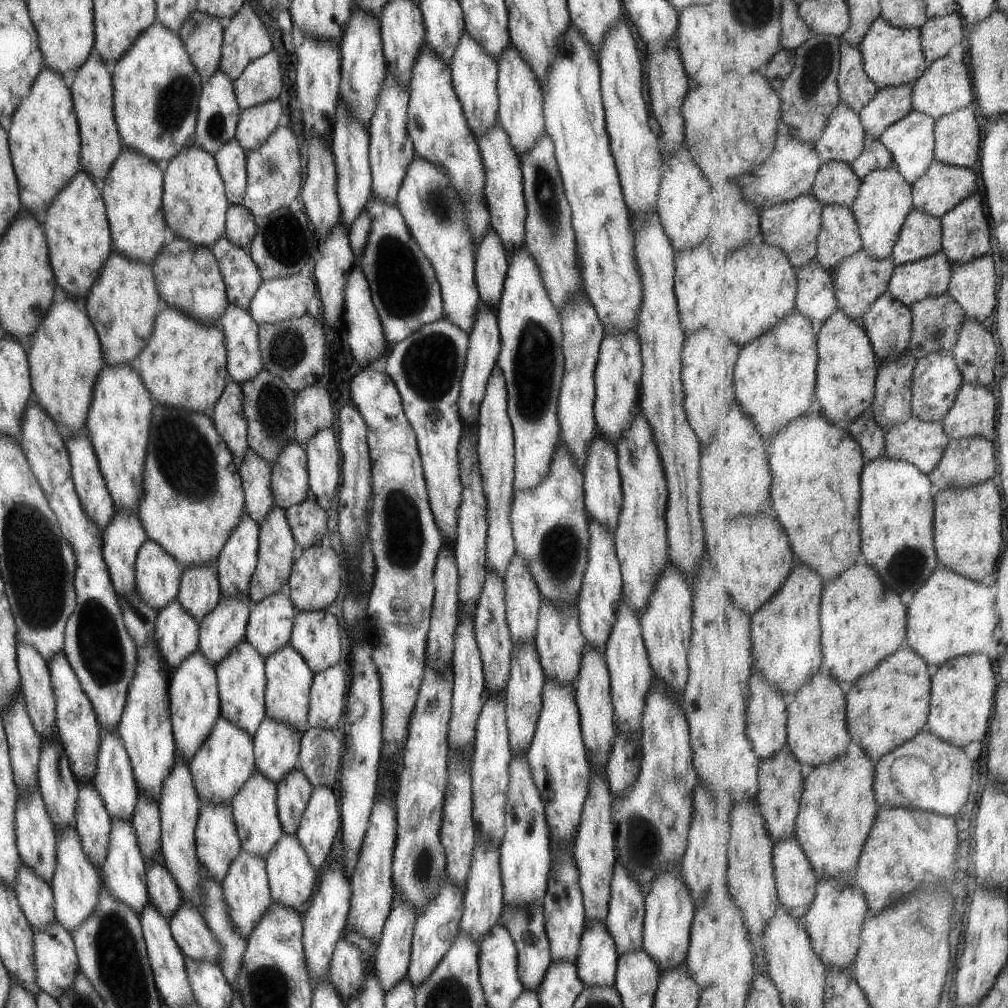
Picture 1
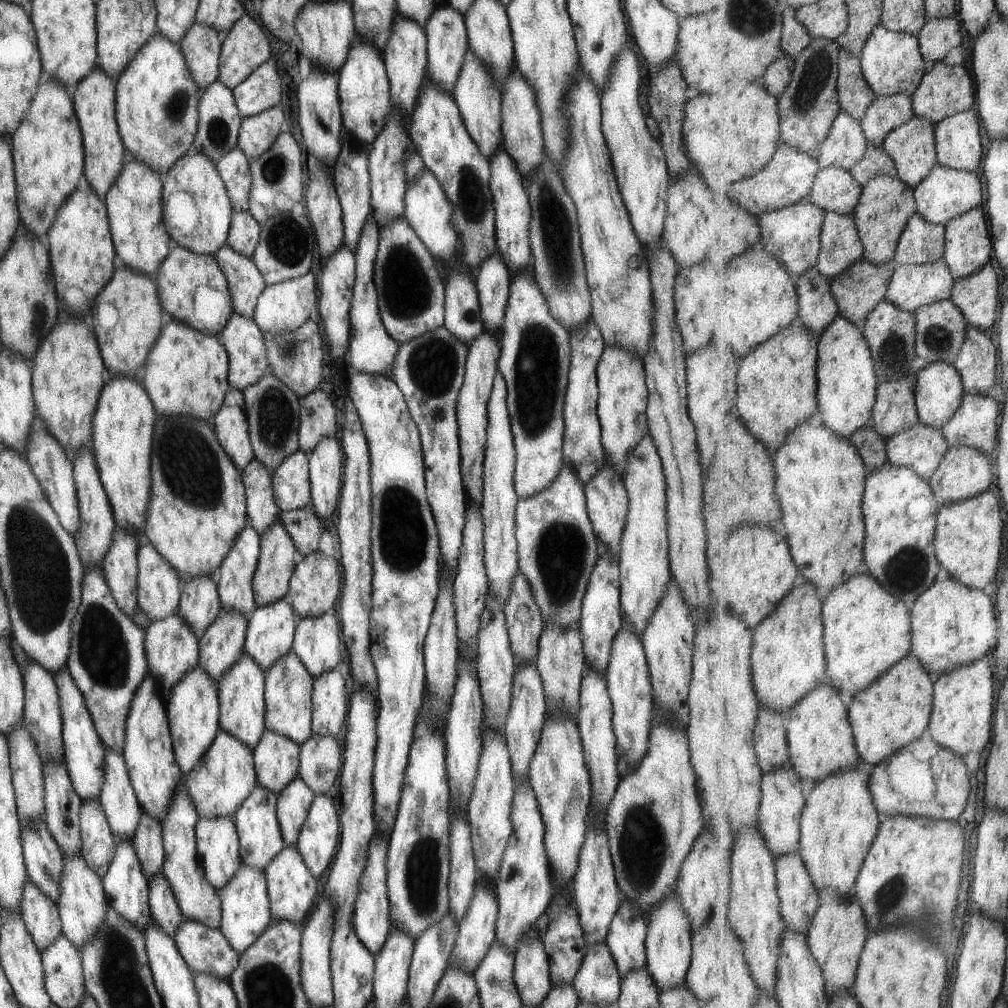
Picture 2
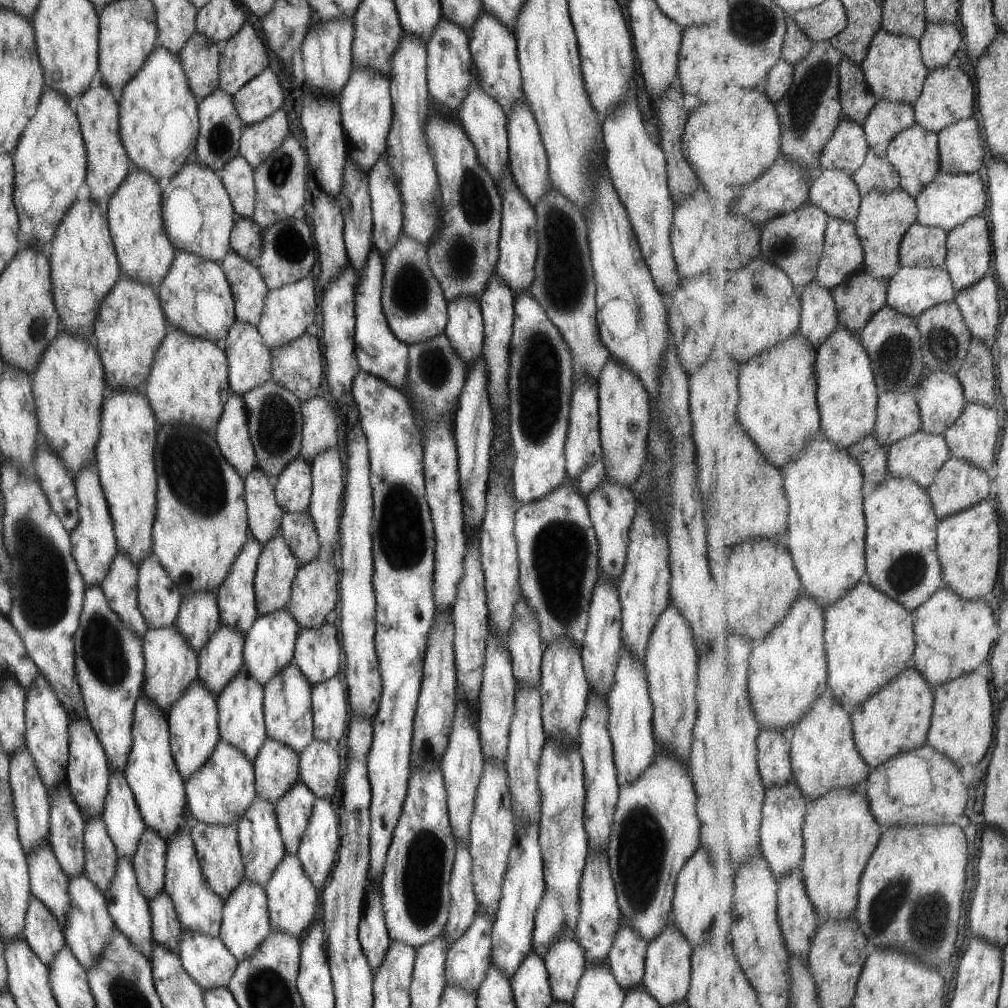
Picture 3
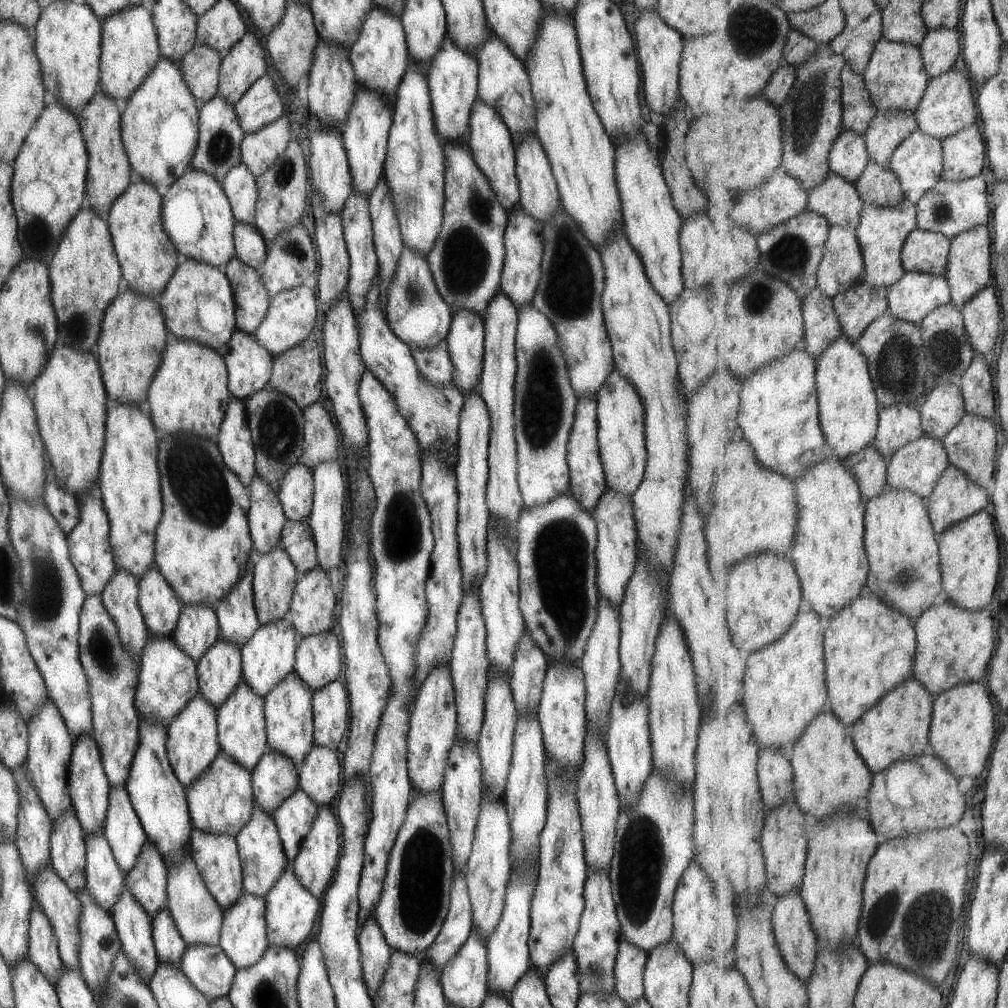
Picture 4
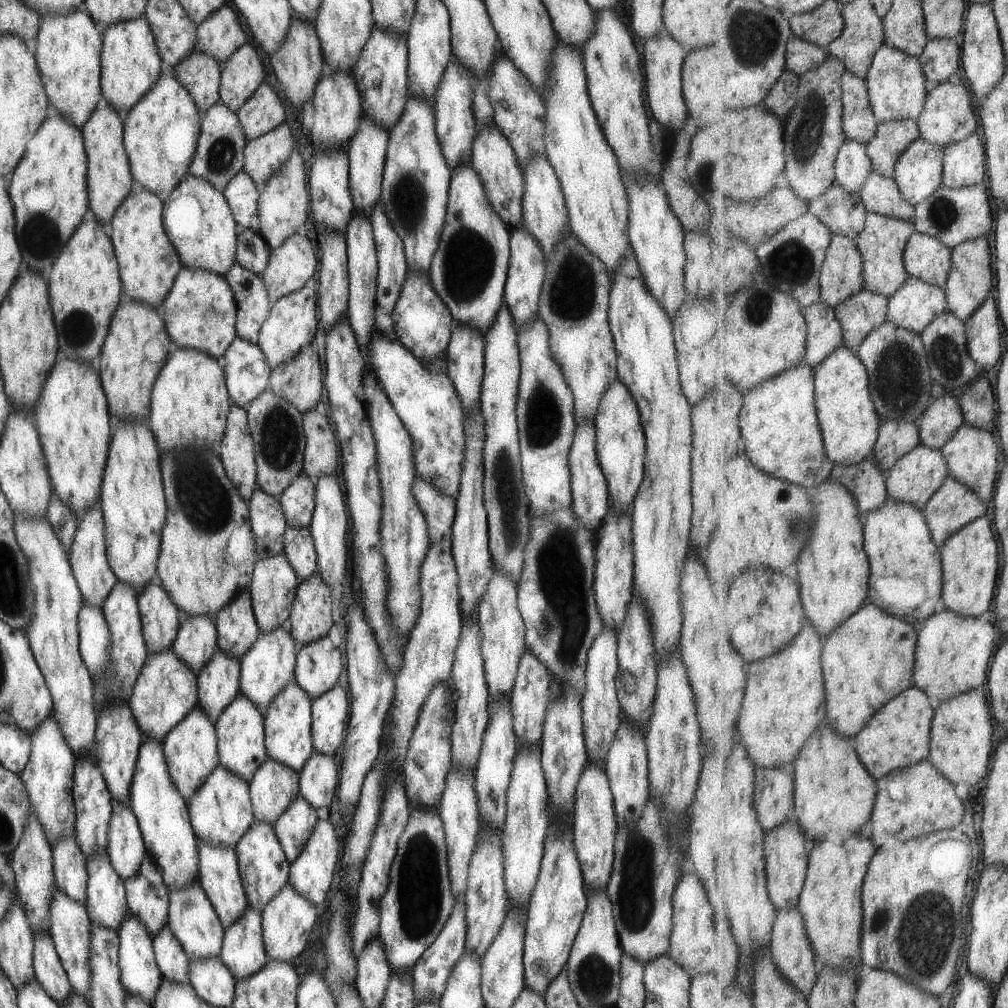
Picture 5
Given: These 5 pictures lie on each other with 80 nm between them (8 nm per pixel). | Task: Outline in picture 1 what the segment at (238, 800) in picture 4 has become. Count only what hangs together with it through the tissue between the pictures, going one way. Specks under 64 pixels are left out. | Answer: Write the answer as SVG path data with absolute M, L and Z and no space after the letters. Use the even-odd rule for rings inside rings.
M221 716L217 717L206 740L188 762L195 792L200 802L207 805L230 806L231 799L252 775L254 768L252 738Z

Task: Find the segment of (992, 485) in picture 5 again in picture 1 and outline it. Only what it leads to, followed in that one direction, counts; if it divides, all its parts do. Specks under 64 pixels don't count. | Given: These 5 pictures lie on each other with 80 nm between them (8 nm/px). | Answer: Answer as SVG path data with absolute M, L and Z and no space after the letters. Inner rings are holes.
M964 382L956 398L954 407L941 422L947 436L950 439L977 437L990 440L994 443L997 442L998 426L995 426L995 422L997 422L997 410L999 410L1000 406L997 406L995 397L986 386L972 385Z

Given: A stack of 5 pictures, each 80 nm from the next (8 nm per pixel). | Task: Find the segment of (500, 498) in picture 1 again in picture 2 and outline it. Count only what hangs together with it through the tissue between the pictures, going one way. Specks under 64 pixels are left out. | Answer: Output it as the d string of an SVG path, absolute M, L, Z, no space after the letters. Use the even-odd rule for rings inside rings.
M497 371L492 378L492 387L486 402L486 437L482 462L482 518L483 562L487 577L487 590L502 605L511 590L511 579L518 571L516 538L514 535L514 508L518 501L513 488L514 446L510 431L509 413L506 409L506 384Z

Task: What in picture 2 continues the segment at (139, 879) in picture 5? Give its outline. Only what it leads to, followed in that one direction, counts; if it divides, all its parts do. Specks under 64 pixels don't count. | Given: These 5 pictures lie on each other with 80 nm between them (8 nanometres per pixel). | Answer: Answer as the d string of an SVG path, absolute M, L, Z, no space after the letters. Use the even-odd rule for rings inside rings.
M141 810L131 843L143 876L149 882L160 874L163 864L162 825Z

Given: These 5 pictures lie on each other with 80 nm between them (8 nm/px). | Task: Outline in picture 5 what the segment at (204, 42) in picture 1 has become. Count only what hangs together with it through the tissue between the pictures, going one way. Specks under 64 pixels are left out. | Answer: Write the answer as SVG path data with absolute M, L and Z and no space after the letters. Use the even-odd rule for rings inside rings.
M192 52L172 69L174 79L187 90L200 114L219 102L221 65L214 58Z

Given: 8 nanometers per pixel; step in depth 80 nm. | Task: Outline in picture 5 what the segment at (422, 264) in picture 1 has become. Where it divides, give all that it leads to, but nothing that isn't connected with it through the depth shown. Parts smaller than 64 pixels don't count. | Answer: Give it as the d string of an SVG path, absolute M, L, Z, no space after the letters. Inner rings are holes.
M409 268L407 272L392 312L394 333L396 340L417 360L430 363L445 357L444 352L455 322L445 303L432 289L427 272L419 273Z

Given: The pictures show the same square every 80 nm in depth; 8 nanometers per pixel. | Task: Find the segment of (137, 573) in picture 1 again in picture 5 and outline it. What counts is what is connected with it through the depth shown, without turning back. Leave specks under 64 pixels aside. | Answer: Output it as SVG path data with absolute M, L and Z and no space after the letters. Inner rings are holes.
M151 580L136 596L142 635L149 653L170 649L182 613L168 597L166 590Z

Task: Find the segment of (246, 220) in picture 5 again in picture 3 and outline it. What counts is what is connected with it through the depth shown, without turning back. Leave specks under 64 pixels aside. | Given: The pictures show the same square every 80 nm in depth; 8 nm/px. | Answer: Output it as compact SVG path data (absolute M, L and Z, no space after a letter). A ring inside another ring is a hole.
M239 154L229 159L218 172L235 215L248 219L252 218L254 211L255 191L252 173L253 168Z

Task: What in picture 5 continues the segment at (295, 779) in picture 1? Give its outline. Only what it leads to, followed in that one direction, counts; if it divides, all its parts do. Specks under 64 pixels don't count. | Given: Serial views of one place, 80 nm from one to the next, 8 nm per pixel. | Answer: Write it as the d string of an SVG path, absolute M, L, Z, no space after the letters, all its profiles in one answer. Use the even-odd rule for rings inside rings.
M297 796L272 824L275 836L289 864L301 852L317 821L315 809Z

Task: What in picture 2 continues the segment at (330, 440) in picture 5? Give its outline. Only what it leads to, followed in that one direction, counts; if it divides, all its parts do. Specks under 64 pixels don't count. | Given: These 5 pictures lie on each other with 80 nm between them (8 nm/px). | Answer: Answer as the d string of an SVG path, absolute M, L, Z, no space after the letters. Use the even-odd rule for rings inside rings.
M319 388L304 397L298 397L298 403L298 448L308 455L321 439L335 438L337 414L327 395Z

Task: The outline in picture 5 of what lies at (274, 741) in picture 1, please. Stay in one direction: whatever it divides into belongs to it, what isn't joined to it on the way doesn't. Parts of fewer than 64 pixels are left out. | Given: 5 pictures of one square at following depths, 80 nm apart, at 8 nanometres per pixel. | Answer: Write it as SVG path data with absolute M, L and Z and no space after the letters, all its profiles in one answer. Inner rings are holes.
M266 758L248 782L255 819L271 825L298 796L298 772Z

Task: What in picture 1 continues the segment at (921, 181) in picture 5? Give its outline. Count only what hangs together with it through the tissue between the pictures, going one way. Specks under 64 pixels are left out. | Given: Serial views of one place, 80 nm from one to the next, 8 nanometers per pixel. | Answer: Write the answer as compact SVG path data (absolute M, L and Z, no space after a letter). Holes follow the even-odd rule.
M911 111L902 121L890 126L880 138L883 144L894 154L895 168L913 184L930 169L936 151L935 128L936 120L925 113Z

